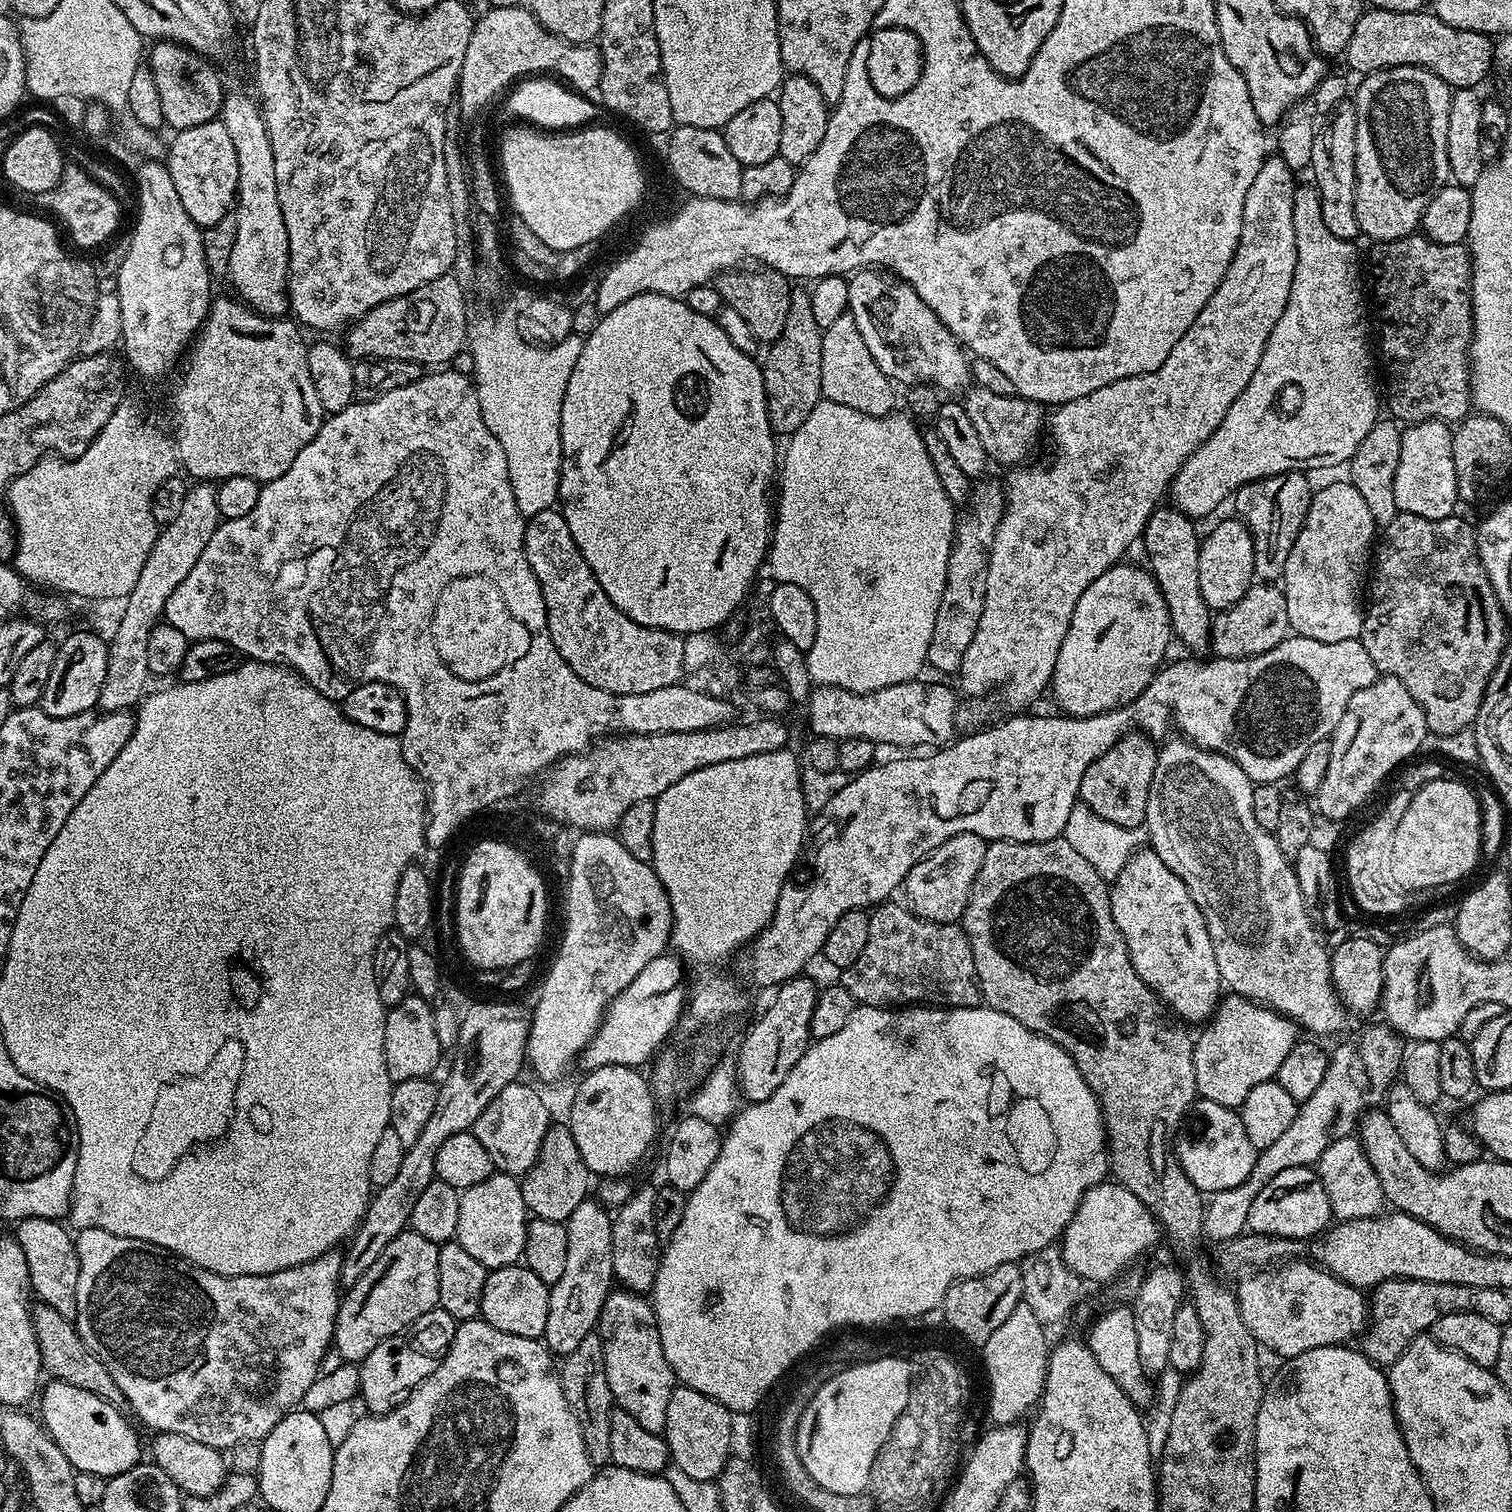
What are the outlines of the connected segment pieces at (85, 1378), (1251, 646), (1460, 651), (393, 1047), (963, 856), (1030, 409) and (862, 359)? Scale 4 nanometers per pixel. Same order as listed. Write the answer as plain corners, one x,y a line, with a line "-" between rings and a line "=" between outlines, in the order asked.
41,1302
31,1305
32,1321
34,1322
34,1338
38,1338
38,1350
40,1351
40,1362
45,1373
49,1372
52,1380
61,1380
63,1384
78,1386
78,1390
86,1390
106,1402
110,1402
118,1409
125,1407
126,1401
122,1390
110,1378
110,1370
102,1366
102,1362
82,1342
73,1321
62,1318
54,1306
48,1306
=
1272,582
1253,583
1234,606
1225,608
1213,619
1211,651
1221,660
1248,660
1252,656
1266,654
1266,650
1274,650
1278,642
1288,639
1290,635
1287,601
1283,587
=
1400,512
1390,523
1383,525
1379,533
1378,543
1374,548
1374,572
1375,568
1376,581
1372,584
1372,601
1369,604
1367,601
1366,611
1362,616
1359,642
1366,650
1366,654
1370,654
1377,673
1398,678
1398,682
1402,682
1402,686
1410,690
1414,702
1418,702
1418,706
1422,706
1426,714
1428,731
1433,737
1456,734
1463,728
1472,728
1475,725
1478,710
1482,706
1488,679
1498,666
1505,644
1510,640
1507,630
1504,629
1504,623
1506,623
1504,611
1500,609
1500,603
1494,594
1494,586
1490,586
1490,578
1484,567
1480,565
1480,556
1476,553
1476,534
1473,525
1471,523
1468,525
1460,514
1453,514
1446,518
1418,518
1418,514
=
409,994
402,998
402,1002
387,1009
384,1018
384,1062
389,1079
403,1082
431,1077
432,1071
440,1064
440,1055
438,1030
434,1030
434,1008
429,1001
=
958,834
942,842
942,846
919,860
904,879
902,892
908,895
907,907
921,920
933,924
956,924
966,910
978,870
982,870
982,858
986,858
988,845
989,841
978,834
=
975,386
967,389
968,397
962,400
966,414
970,414
970,422
982,442
989,457
1000,464
1016,466
1032,452
1032,447
1040,440
1040,427
1045,427
1046,416
1043,416
1041,405
1033,400
1025,400
1023,396
1007,396
994,394
985,388
=
846,311
842,318
838,318
829,328
823,329
821,338
821,390
823,399
833,400
842,406
850,406
850,410
858,410
862,414
871,416
887,416
893,411
896,404
896,396
892,393
893,381
889,380
878,362
870,354
870,346
866,346
862,333
858,331
858,322
854,322
852,313

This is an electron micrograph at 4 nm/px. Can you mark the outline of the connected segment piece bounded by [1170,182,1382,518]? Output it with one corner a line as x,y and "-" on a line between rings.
1297,183
1294,194
1292,217
1296,235
1296,269
1286,310
1282,318
1278,318
1274,330
1270,330
1258,370
1254,370
1254,378
1246,382
1246,390
1234,398
1218,430
1214,430
1207,442
1199,444
1185,458
1170,483
1170,496
1172,494
1176,499
1173,500
1174,506
1189,518
1210,515
1227,496
1228,499
1235,497
1243,484
1279,472
1347,465
1358,446
1362,446
1362,438
1370,434
1381,415
1382,396
1376,393
1376,380
1372,377
1374,352
1368,349
1370,312
1364,309
1366,284
1360,281
1357,245
1326,230
1316,185
1307,183

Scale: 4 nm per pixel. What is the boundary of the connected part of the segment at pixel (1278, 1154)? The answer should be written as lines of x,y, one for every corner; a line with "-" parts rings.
1379,1023
1361,1034
1360,1056
1354,1056
1354,1046
1350,1042
1340,1045
1335,1052
1333,1050
1321,1085
1297,1107
1295,1120
1289,1129
1273,1145
1257,1153
1254,1169
1246,1181
1211,1195
1204,1212
1203,1235
1207,1241
1224,1242
1237,1235
1238,1238
1247,1227
1254,1199
1272,1178
1282,1170
1315,1165
1330,1143
1353,1133
1364,1111
1385,1101
1390,1085
1401,1071
1406,1044
1387,1023

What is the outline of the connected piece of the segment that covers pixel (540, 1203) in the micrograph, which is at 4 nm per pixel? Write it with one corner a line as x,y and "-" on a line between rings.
551,1125
546,1138
543,1139
536,1164
521,1179
523,1202
529,1213
537,1219
565,1223
575,1207
587,1199
588,1180
591,1181
591,1178
591,1173
567,1125

